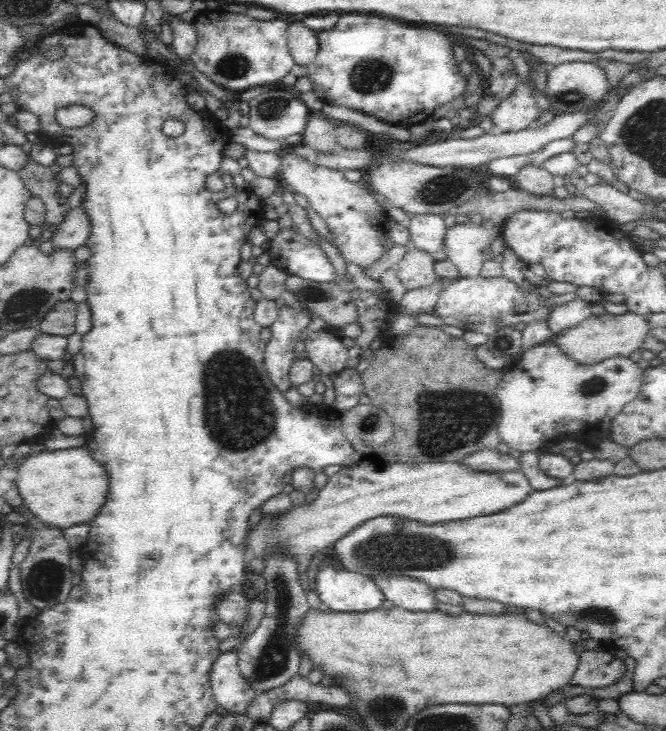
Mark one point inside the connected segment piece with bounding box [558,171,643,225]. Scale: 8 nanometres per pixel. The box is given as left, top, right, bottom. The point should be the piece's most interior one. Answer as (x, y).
(621, 208)

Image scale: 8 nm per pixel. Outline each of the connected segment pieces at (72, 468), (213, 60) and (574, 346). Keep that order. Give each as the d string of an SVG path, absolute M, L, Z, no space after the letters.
M85 446L32 454L15 465L15 488L24 499L24 505L38 520L50 527L67 530L72 526L87 524L100 514L106 502L110 484L108 472L104 470L105 466L96 462Z
M204 10L190 16L196 29L197 46L190 58L194 67L212 82L230 90L270 86L282 80L294 66L288 47L288 22L254 20L246 14L216 14Z
M627 312L623 315L603 313L591 314L586 320L574 328L562 331L556 335L553 342L563 353L578 364L594 366L607 358L628 358L634 350L641 348L644 338L649 333L649 324L646 316Z

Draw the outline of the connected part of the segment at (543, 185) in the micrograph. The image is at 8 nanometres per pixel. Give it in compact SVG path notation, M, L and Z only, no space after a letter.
M523 166L511 178L517 191L533 196L552 195L554 191L554 175L541 166Z

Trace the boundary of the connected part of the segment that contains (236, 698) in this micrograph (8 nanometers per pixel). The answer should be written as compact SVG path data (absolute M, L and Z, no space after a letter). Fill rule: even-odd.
M237 651L220 653L217 657L209 674L214 700L229 713L245 714L258 692L240 674Z

